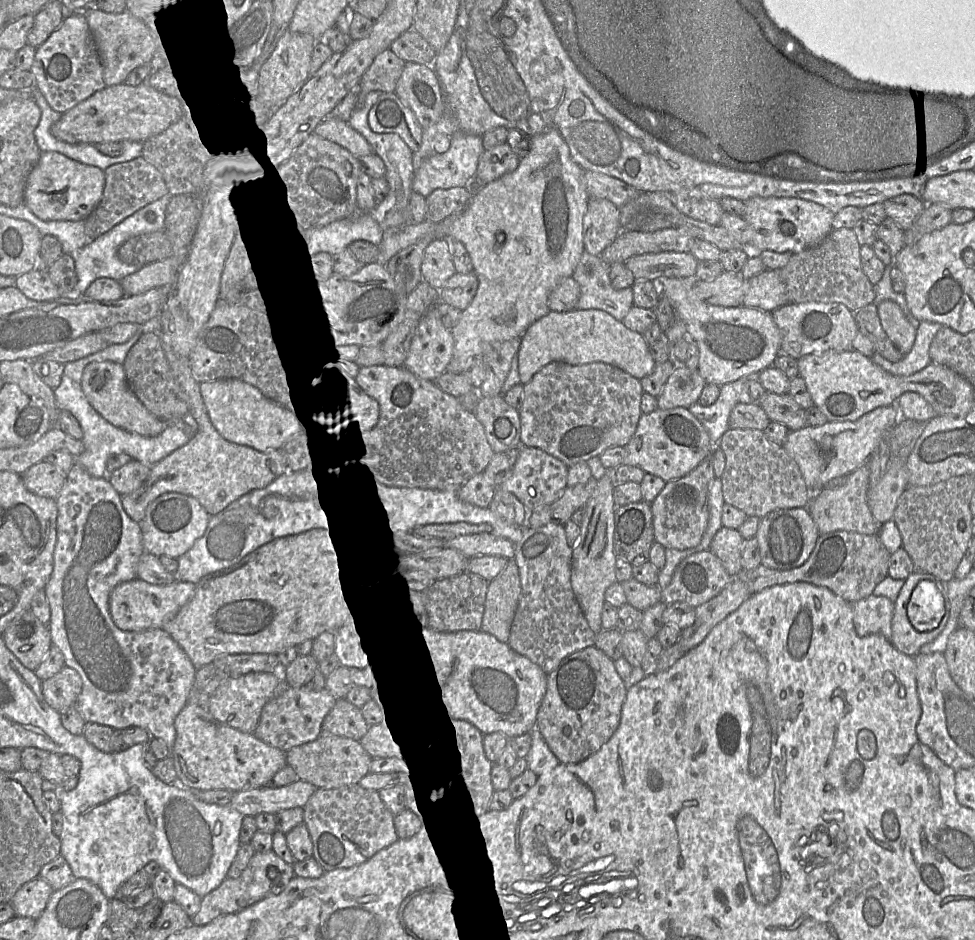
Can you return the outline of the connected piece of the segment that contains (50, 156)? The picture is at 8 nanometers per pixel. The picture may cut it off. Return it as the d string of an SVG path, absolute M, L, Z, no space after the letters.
M41 152L27 177L23 204L44 221L84 221L99 204L105 170L72 160L61 153Z

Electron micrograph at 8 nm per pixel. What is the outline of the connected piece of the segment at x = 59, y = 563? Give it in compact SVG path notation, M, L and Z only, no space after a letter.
M79 463L73 464L56 498L57 540L53 570L44 587L50 607L50 621L47 625L52 646L59 648L65 666L75 669L82 679L76 707L86 723L97 723L115 730L143 728L152 738L162 739L171 753L176 739L175 719L190 701L197 669L164 630L123 631L110 616L111 591L118 584L137 578L138 562L144 553L140 522L133 521L127 515L121 501L122 496L107 478L93 477Z

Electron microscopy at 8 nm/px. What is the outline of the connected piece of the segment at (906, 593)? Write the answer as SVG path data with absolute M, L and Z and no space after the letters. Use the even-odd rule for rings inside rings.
M914 571L906 578L898 598L896 599L892 619L891 642L900 652L906 655L916 656L920 653L920 649L924 645L934 641L944 630L950 615L950 604L948 597L945 598L947 595L944 583L948 582L942 582L932 574L921 571ZM921 580L932 581L935 586L939 588L945 601L945 614L939 626L926 632L919 632L916 630L910 623L907 615L909 599L914 588Z

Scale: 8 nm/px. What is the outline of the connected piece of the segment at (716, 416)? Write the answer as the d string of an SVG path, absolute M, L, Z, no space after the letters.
M745 376L721 385L719 397L712 405L703 406L696 402L688 407L707 431L712 443L712 453L715 447L718 447L723 434L729 429L730 413L738 403L740 392L748 378L757 378L757 376Z

